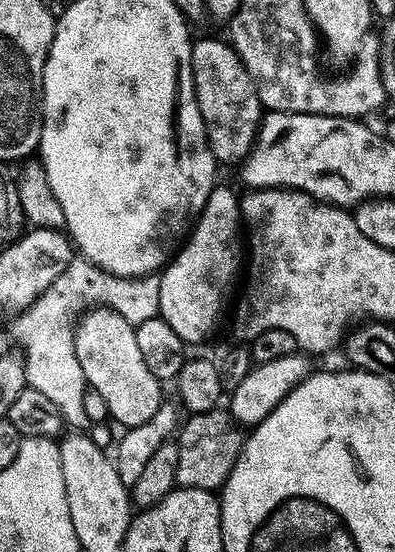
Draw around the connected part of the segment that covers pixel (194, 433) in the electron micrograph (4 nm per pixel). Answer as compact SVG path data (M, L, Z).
M221 408L210 413L190 413L176 433L176 479L183 489L221 490L232 467L238 462L244 444L243 434L229 412Z

